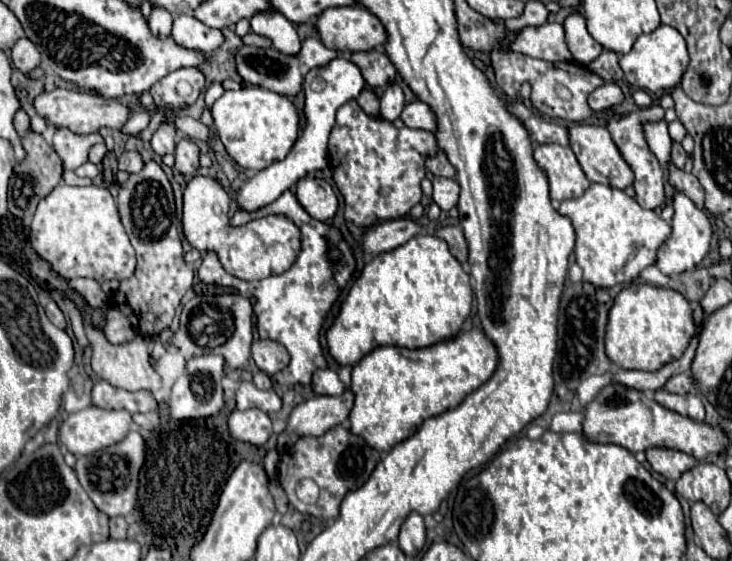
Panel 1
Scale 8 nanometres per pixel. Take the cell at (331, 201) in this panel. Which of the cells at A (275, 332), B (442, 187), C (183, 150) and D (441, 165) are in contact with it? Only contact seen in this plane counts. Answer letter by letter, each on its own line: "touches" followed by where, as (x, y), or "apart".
A: touches (307, 212)
B: apart
C: apart
D: apart

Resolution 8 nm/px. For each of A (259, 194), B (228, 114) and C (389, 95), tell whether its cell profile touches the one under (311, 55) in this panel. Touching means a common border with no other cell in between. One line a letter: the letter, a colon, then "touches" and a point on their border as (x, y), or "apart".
A: touches (315, 67)
B: touches (268, 89)
C: apart

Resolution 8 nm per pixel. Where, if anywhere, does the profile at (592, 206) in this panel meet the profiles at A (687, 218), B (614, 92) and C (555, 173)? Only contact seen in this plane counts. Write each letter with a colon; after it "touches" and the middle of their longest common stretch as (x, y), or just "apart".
A: touches (662, 244)
B: apart
C: touches (576, 196)

